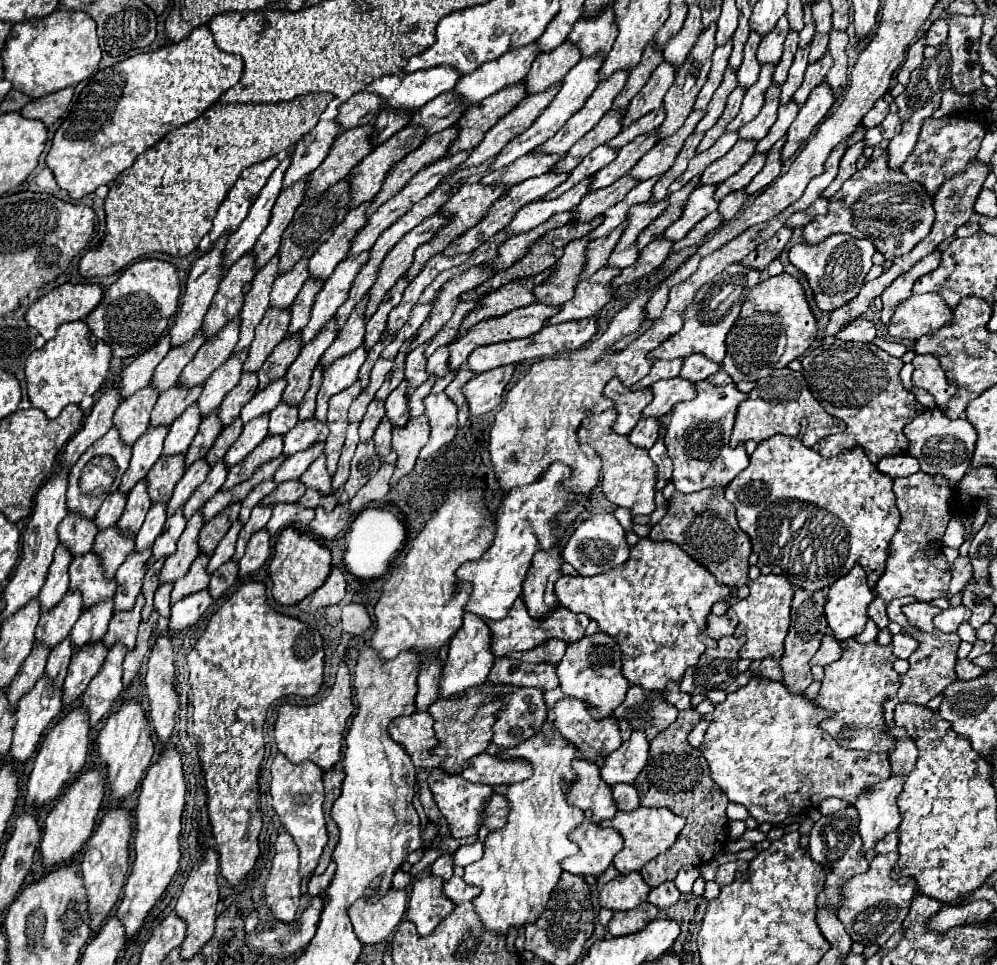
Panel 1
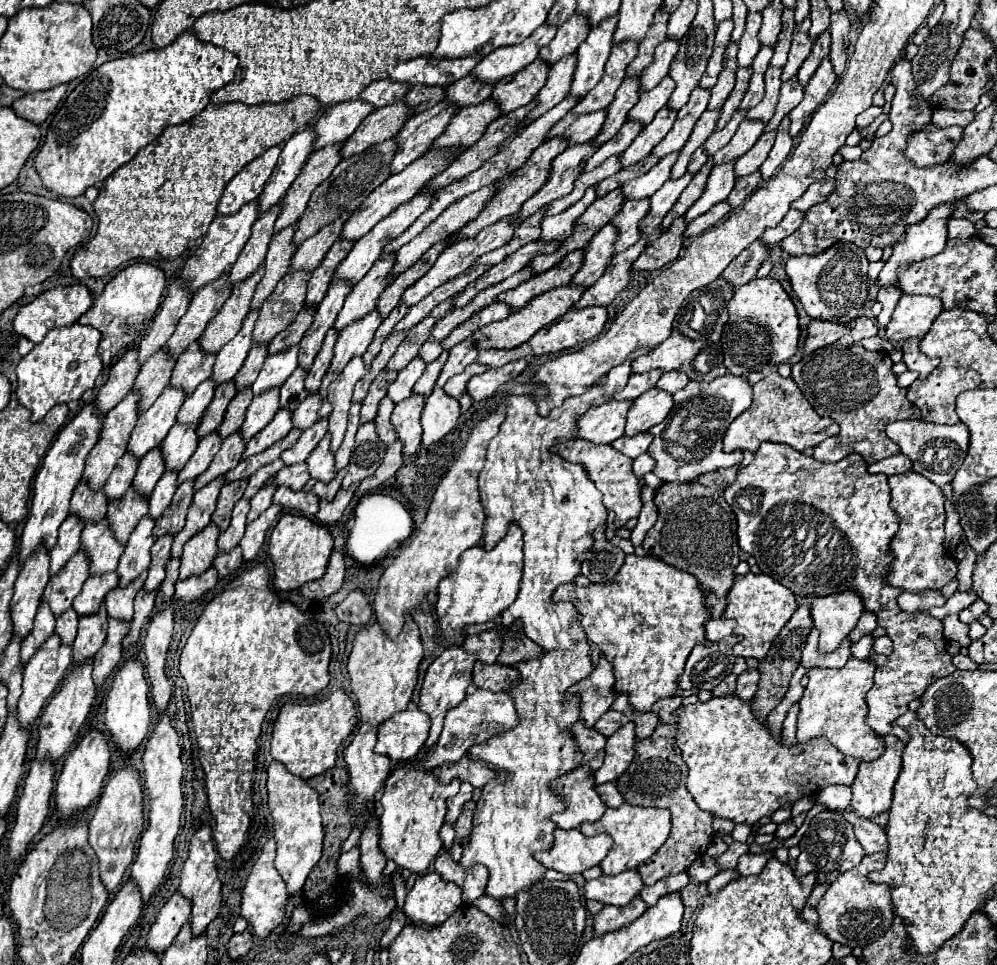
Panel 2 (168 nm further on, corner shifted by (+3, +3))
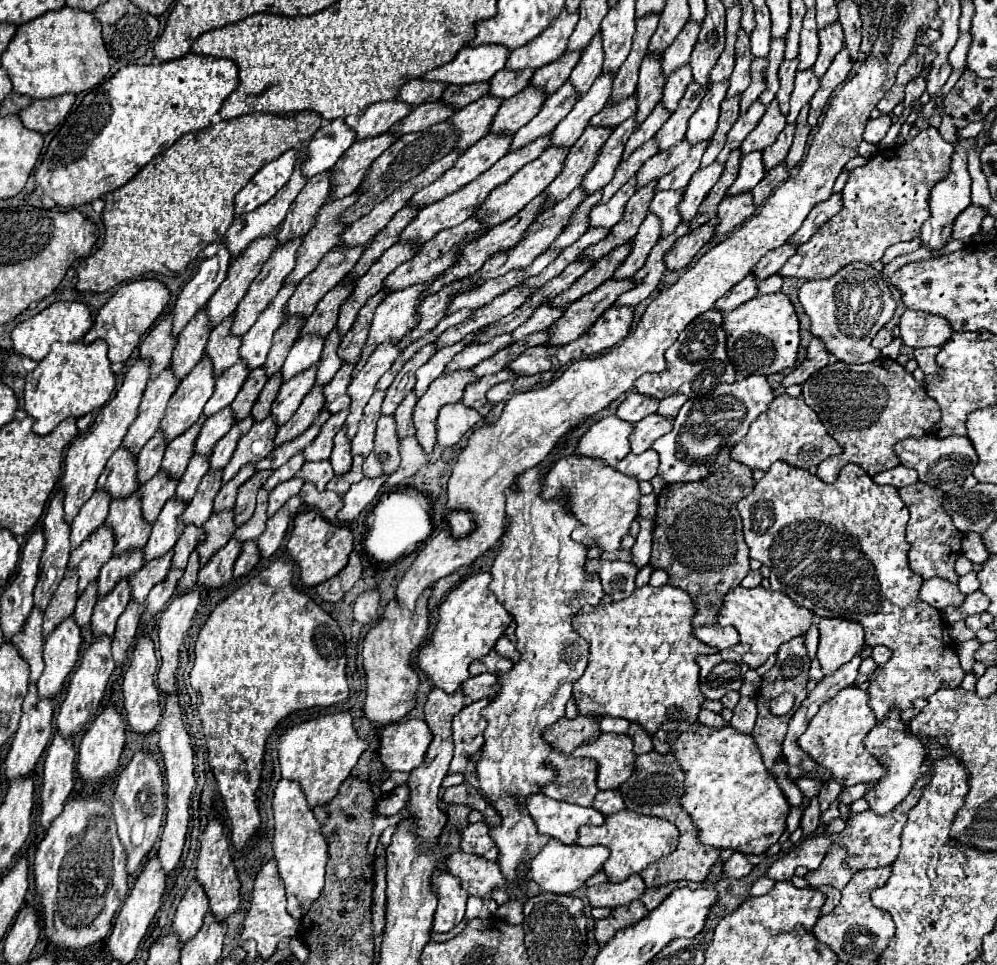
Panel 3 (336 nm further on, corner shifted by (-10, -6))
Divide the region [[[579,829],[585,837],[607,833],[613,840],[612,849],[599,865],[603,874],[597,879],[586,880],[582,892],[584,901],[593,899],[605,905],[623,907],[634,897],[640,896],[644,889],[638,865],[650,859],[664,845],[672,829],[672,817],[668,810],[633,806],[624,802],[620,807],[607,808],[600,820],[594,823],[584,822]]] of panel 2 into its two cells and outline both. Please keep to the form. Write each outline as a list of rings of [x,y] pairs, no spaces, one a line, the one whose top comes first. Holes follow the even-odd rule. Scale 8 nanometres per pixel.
[[[624,802],[620,807],[607,808],[604,816],[594,823],[584,822],[579,827],[585,837],[607,833],[612,836],[612,849],[599,867],[603,875],[614,876],[628,869],[637,869],[664,845],[672,829],[672,817],[668,810],[657,807],[639,807]]]
[[[628,869],[618,875],[601,875],[597,879],[586,880],[583,887],[585,900],[599,901],[605,905],[623,907],[644,889],[642,876],[637,869]]]

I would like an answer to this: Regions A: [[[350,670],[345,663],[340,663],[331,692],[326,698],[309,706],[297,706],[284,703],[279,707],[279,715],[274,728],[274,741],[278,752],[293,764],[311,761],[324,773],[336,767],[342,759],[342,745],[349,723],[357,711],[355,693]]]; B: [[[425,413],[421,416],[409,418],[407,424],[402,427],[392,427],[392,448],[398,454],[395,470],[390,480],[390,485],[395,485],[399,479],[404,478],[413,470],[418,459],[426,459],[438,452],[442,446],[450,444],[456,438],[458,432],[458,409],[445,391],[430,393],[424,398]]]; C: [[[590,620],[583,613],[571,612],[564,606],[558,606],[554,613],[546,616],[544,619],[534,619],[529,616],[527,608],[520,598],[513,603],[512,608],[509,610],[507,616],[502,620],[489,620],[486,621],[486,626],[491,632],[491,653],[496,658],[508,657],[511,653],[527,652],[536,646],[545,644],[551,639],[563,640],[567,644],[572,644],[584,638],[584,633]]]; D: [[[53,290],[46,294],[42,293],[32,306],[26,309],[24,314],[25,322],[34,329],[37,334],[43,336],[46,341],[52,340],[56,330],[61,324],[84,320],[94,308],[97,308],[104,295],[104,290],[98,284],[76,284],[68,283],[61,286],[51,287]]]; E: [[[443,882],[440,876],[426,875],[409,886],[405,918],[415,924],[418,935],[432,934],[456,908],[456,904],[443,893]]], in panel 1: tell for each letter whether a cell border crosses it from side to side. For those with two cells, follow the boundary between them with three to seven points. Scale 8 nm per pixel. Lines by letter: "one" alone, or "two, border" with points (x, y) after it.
A: one
B: two, border (424, 414), (428, 419), (429, 435), (419, 450), (418, 458)
C: one
D: one
E: one

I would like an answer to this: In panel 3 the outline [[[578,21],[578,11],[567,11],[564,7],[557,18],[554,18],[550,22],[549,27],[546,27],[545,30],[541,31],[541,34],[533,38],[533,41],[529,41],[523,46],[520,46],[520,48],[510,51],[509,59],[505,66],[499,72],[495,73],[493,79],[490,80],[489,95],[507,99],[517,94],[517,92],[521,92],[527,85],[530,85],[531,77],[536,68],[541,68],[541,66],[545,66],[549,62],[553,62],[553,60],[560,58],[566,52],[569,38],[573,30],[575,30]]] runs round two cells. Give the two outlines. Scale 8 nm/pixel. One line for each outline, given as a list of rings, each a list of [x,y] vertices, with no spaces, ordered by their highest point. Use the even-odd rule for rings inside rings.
[[[564,7],[557,18],[550,22],[549,27],[533,38],[533,41],[510,51],[504,68],[508,70],[531,68],[534,71],[560,58],[567,50],[569,38],[578,21],[578,11],[567,11]]]
[[[503,67],[490,80],[489,95],[502,99],[510,98],[530,85],[533,73],[534,71],[531,68],[508,70]]]

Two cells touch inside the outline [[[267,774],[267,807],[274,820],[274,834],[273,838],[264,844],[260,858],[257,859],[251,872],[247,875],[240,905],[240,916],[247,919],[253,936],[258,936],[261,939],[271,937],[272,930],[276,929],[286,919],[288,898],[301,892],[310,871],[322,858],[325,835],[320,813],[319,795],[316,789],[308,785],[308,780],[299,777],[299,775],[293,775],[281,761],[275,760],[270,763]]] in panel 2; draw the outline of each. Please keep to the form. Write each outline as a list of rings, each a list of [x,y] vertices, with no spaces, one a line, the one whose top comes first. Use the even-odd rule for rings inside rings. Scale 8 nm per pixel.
[[[273,760],[268,767],[267,774],[267,807],[274,820],[273,838],[277,844],[277,854],[274,865],[282,879],[284,879],[289,896],[292,896],[301,892],[310,871],[312,871],[314,865],[322,858],[325,833],[320,813],[319,795],[316,789],[308,785],[308,780],[290,773],[281,761]]]
[[[271,838],[264,844],[260,858],[257,859],[251,872],[247,875],[242,893],[240,916],[247,919],[253,936],[258,936],[261,939],[271,937],[272,930],[286,919],[286,903],[288,903],[289,894],[284,879],[274,865],[276,854],[276,840]]]

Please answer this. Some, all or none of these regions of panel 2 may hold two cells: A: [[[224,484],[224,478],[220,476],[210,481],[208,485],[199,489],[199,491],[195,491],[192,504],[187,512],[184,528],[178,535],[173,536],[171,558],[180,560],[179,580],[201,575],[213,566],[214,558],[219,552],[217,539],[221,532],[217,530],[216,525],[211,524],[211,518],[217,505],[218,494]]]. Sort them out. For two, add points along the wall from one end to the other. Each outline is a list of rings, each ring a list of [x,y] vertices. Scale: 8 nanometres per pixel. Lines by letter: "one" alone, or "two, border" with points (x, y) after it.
A: two, border (210, 524), (194, 534), (183, 545), (180, 559)

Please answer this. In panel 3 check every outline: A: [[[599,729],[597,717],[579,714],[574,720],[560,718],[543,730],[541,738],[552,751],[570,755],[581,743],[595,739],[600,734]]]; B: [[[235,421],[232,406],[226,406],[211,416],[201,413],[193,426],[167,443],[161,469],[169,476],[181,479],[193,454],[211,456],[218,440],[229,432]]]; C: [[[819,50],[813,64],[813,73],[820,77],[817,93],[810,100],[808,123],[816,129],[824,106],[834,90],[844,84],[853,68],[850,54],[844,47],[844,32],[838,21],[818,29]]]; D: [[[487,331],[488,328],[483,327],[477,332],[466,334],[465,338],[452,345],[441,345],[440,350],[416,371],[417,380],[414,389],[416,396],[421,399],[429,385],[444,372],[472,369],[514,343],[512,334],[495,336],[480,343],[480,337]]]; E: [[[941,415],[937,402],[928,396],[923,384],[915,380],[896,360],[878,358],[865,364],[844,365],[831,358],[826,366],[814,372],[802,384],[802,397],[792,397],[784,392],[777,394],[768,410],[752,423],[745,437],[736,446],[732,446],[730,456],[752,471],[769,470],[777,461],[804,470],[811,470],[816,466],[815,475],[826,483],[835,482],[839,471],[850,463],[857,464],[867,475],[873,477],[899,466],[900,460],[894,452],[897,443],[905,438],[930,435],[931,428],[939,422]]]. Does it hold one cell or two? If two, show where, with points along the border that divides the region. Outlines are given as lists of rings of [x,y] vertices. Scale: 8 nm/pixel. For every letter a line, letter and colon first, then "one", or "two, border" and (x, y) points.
A: one
B: two, border (208, 416), (202, 423), (194, 441), (194, 452)
C: two, border (844, 47), (834, 56), (824, 72), (819, 76)
D: two, border (478, 342), (472, 342), (461, 350), (444, 368), (445, 371)
E: two, border (802, 396), (826, 432), (841, 448), (839, 454), (825, 458), (816, 466)

